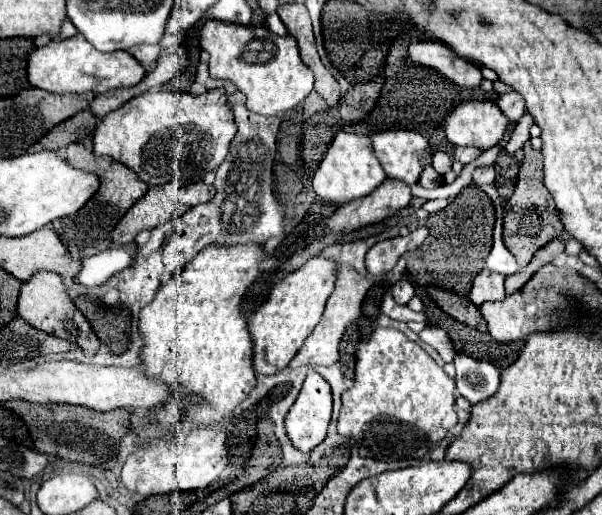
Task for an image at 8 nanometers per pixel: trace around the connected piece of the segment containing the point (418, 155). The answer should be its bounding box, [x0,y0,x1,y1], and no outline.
[372,130,434,184]

